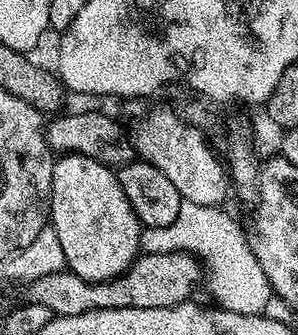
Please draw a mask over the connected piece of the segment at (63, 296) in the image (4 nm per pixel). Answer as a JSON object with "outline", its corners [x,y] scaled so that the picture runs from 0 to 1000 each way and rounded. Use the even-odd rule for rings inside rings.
{"outline":[[[577,749],[574,755],[473,755],[446,776],[440,794],[409,815],[396,833],[366,833],[352,845],[295,845],[228,803],[188,809],[168,821],[148,821],[107,836],[77,881],[81,901],[158,910],[158,922],[178,928],[181,943],[262,940],[292,934],[315,916],[332,922],[534,922],[537,916],[584,916],[624,901],[634,881],[681,845],[681,788],[658,761],[628,749]]]}

